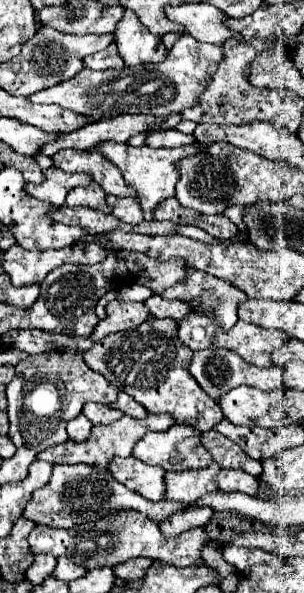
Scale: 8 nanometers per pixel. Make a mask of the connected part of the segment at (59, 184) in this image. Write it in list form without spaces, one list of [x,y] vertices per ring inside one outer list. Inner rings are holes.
[[[49,168],[43,174],[45,174],[43,184],[27,184],[25,192],[31,194],[33,198],[49,202],[55,208],[61,208],[65,204],[65,196],[69,190],[73,190],[77,186],[91,184],[89,174],[77,174],[77,172],[69,174],[59,168]]]

